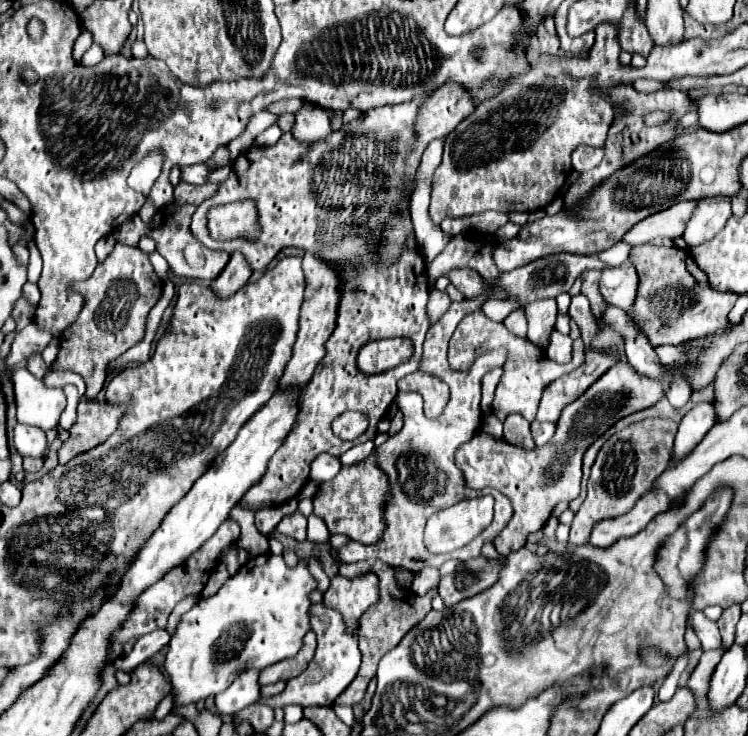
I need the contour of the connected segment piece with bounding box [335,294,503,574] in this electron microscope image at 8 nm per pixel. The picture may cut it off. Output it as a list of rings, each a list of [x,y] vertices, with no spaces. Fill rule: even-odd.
[[[475,296],[463,300],[459,304],[451,304],[451,308],[429,328],[425,344],[423,344],[423,358],[421,370],[431,374],[447,374],[447,386],[451,390],[451,398],[443,410],[443,414],[435,420],[425,418],[423,414],[423,398],[421,394],[401,394],[397,396],[397,404],[403,412],[403,428],[395,436],[391,436],[385,444],[374,449],[375,458],[381,470],[389,476],[391,482],[391,502],[387,506],[387,530],[383,538],[373,546],[361,548],[337,548],[337,562],[339,564],[353,564],[367,558],[379,558],[393,568],[403,568],[409,572],[421,572],[425,566],[437,566],[435,556],[429,554],[423,546],[423,528],[429,516],[439,510],[445,510],[457,504],[463,494],[455,492],[463,482],[463,474],[455,464],[455,454],[461,444],[471,440],[481,426],[481,376],[495,366],[503,364],[501,354],[481,354],[469,370],[453,370],[447,362],[447,346],[449,338],[455,332],[461,318],[481,308],[483,302],[497,300],[495,296]]]

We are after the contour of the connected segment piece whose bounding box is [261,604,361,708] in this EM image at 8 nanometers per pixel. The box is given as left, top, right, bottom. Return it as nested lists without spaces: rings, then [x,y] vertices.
[[[313,604],[311,606],[311,628],[317,634],[317,652],[313,660],[309,662],[307,670],[301,676],[289,680],[287,688],[281,694],[273,698],[263,698],[261,700],[263,704],[271,708],[279,708],[287,704],[299,704],[303,708],[305,706],[331,706],[335,698],[357,676],[357,670],[361,664],[361,652],[357,648],[357,638],[347,632],[341,614],[333,608],[327,608],[325,604]]]

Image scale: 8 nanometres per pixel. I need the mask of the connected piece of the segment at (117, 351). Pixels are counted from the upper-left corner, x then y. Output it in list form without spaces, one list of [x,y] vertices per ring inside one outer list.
[[[115,244],[107,260],[97,264],[91,278],[79,282],[79,294],[85,300],[83,308],[77,320],[61,332],[59,356],[53,368],[81,374],[87,384],[85,396],[93,400],[105,384],[109,364],[143,338],[147,314],[161,296],[161,282],[147,254],[135,246]]]

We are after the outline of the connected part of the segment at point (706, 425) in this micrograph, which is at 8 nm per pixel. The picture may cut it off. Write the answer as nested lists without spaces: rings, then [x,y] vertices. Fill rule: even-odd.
[[[701,402],[695,408],[691,408],[679,422],[679,432],[675,438],[675,460],[689,454],[703,440],[703,436],[711,430],[713,424],[715,424],[713,404]]]

